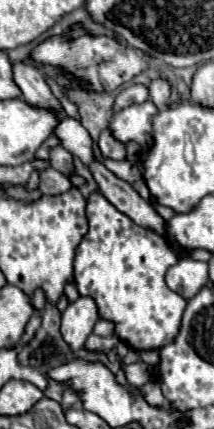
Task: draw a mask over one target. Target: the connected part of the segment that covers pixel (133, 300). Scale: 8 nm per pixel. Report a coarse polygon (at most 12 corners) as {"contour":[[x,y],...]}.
{"contour":[[99,191],[73,281],[131,349],[173,343],[169,241]]}

